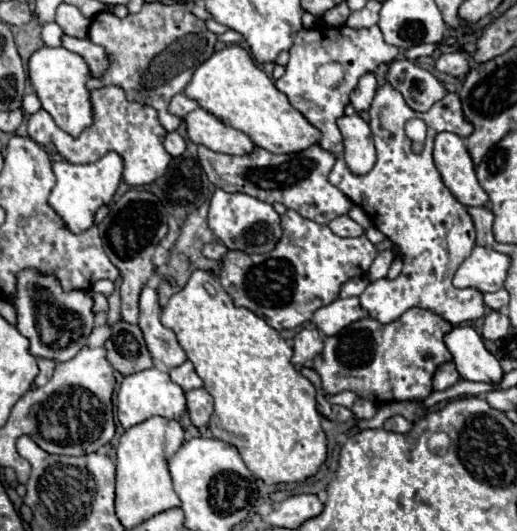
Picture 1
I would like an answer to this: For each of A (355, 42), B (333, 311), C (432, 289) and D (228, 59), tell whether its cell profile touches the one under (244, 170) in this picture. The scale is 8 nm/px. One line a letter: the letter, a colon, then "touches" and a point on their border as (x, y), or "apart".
A: touches (327, 151)
B: apart
C: touches (338, 187)
D: touches (286, 153)

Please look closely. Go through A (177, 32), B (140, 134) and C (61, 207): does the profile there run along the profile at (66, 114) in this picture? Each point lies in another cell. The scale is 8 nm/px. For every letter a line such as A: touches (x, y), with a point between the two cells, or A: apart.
A: touches (86, 84)
B: touches (63, 129)
C: apart

